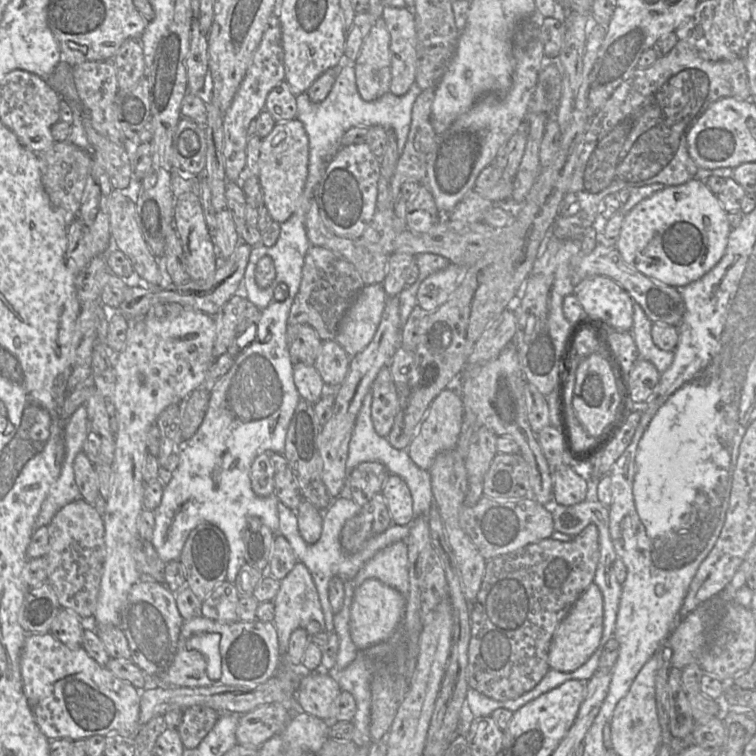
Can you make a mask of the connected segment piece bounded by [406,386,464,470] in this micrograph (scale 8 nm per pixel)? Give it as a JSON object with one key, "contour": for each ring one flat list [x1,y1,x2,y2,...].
{"contour":[[453,386,445,388,430,404,415,436,406,449,412,461,418,467,429,470,438,453,455,447,461,432,463,418,464,406,459,391]]}

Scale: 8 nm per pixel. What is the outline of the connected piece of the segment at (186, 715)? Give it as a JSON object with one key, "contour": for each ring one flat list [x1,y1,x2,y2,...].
{"contour":[[195,705,184,709,177,726,185,750,195,749,217,722,220,713,212,708]]}

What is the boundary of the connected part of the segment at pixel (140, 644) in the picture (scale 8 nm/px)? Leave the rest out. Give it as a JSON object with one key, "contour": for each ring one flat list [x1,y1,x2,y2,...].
{"contour":[[159,582,136,583,123,604,118,628,125,635,131,658,149,680,164,674,176,654,178,639,184,619,180,615,175,594]]}

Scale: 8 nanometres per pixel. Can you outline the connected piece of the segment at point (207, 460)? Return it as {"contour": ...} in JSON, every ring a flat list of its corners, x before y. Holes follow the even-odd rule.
{"contour":[[300,197,294,213,287,221,280,224,280,234,273,246,265,247,259,244,251,249,241,291,237,294,245,296,250,303,262,310,261,318,257,323,257,339,235,357,230,370,212,387,205,417,195,434,179,451,178,467,164,487,160,506,153,511,155,527,150,542,164,563,180,559,184,544,195,527,202,523,217,526,224,533,229,546,226,581,230,583,235,582,239,570,246,564,244,536,247,517,259,517,274,534,279,534,277,506,280,500,274,493,267,497,259,497,254,493,251,487,250,469,255,458,261,453,284,454,287,430,301,399,294,383,294,365,286,334,290,309,299,291,305,257,311,247,305,227,306,214,310,206,307,200,307,197],[264,256,269,256,273,260,276,276,268,288,261,289,255,282,255,268,258,260],[280,283,285,283,289,289,287,299,282,302,274,300,274,289]]}

